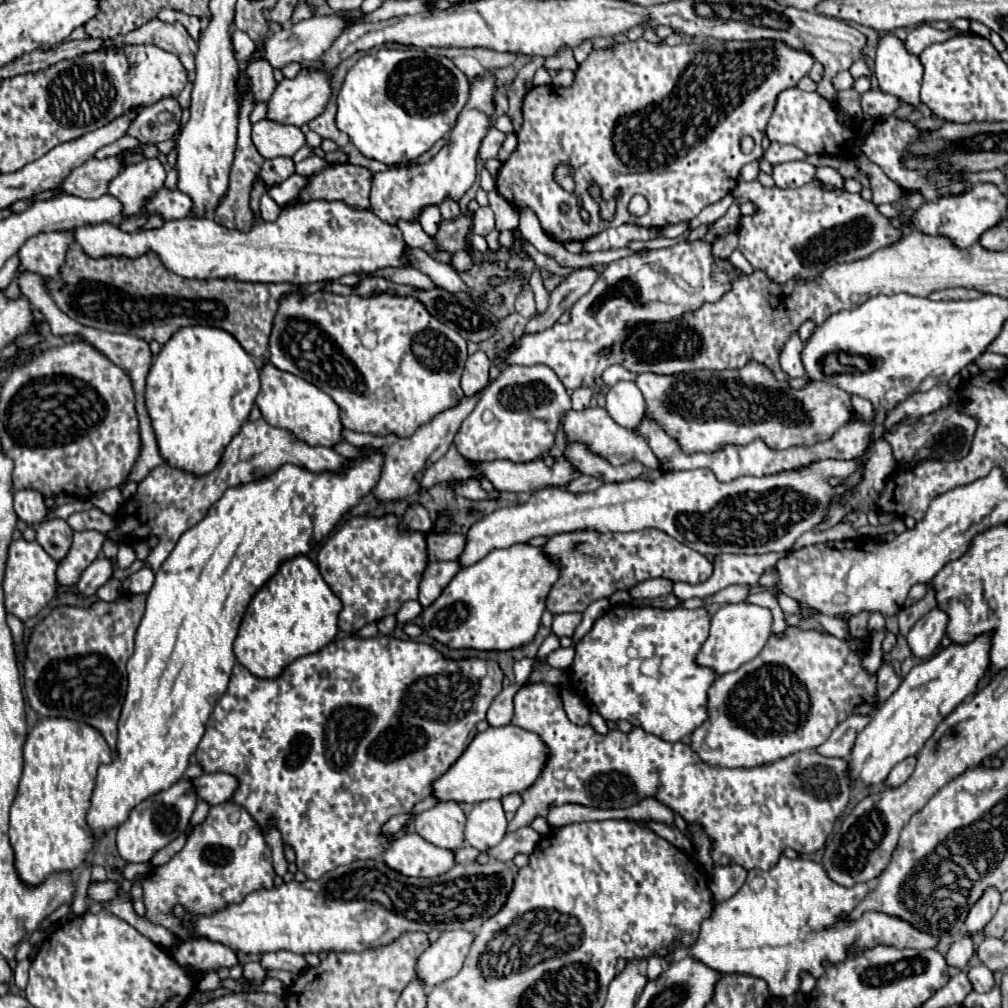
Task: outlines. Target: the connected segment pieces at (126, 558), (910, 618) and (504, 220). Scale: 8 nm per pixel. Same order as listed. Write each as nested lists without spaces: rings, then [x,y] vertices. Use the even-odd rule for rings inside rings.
[[[119,543],[119,553],[117,553],[119,569],[127,569],[133,561],[135,561],[135,551],[127,543]]]
[[[929,587],[929,591],[927,591],[927,595],[921,599],[921,601],[917,601],[917,603],[913,603],[911,607],[903,607],[901,611],[899,611],[899,631],[901,631],[901,635],[907,635],[909,633],[909,629],[923,617],[923,615],[927,615],[931,609],[935,609],[937,607],[937,599],[935,599],[935,591],[933,591],[933,587]]]
[[[497,189],[489,191],[489,207],[495,213],[495,221],[497,221],[497,229],[499,231],[517,229],[519,213],[513,207],[513,203],[505,203],[505,199],[501,199],[501,195],[497,195]]]

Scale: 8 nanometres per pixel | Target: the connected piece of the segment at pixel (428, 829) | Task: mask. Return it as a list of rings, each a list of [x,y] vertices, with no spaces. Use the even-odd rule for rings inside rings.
[[[443,801],[415,817],[415,831],[429,843],[443,849],[457,849],[463,843],[465,813],[455,801]]]

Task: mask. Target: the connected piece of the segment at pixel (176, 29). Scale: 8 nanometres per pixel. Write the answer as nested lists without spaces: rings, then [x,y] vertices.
[[[153,19],[145,23],[145,27],[139,27],[127,35],[107,37],[103,43],[105,47],[115,47],[115,49],[135,43],[157,45],[169,53],[175,53],[188,73],[194,72],[197,43],[181,23],[163,23],[159,19]]]

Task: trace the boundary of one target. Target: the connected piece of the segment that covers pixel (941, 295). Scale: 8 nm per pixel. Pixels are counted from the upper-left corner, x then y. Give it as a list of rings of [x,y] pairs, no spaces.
[[[943,289],[943,291],[935,291],[933,295],[929,295],[931,299],[977,299],[981,297],[983,291],[973,291],[973,289]]]

